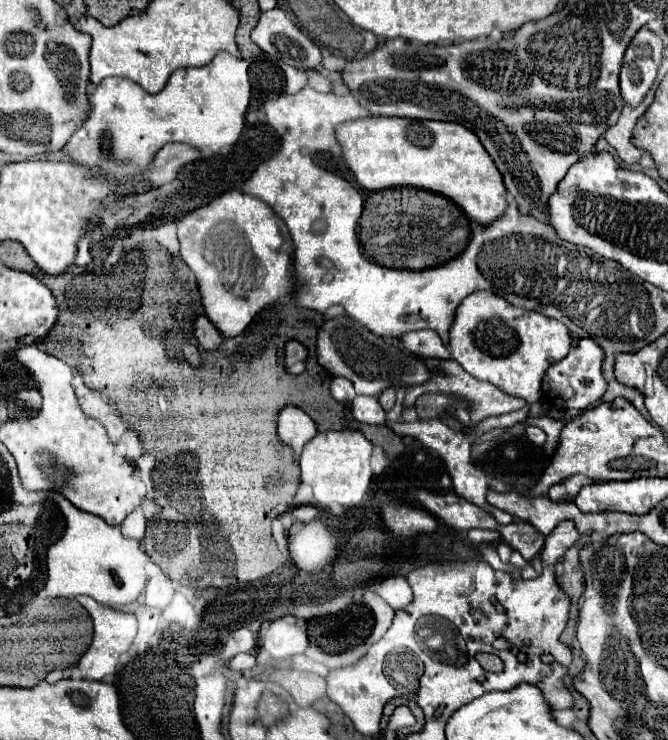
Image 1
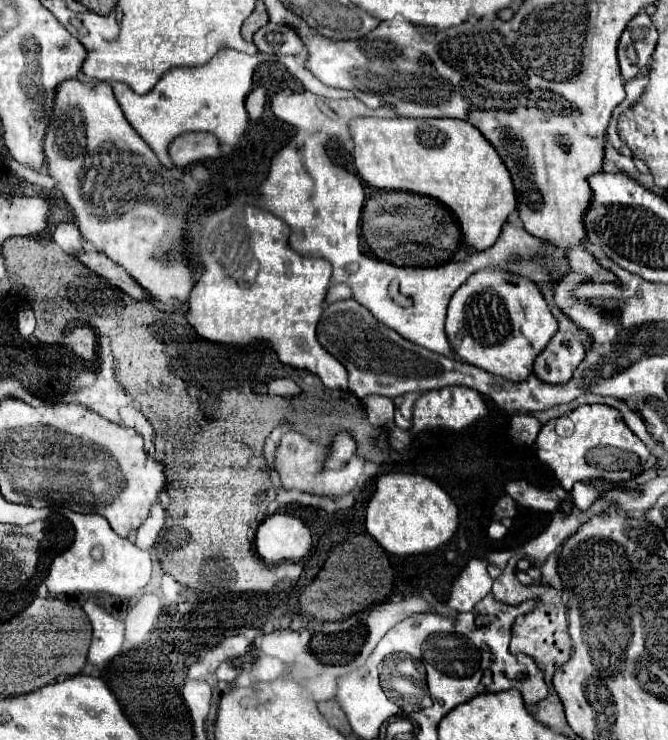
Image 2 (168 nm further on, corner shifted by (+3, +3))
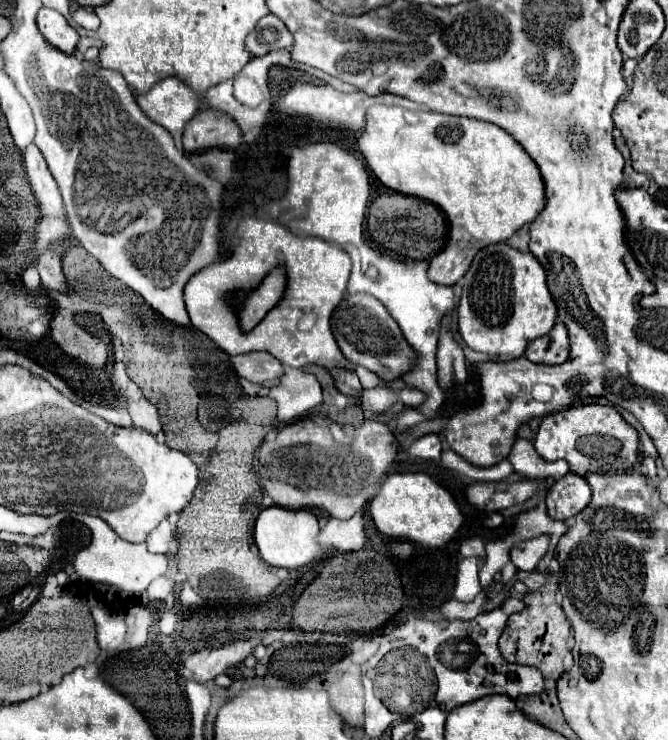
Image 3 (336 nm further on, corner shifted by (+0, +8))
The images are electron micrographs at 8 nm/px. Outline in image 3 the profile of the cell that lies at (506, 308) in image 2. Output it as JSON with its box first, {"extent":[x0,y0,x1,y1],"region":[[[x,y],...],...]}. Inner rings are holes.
{"extent":[458,243,556,359],"region":[[[496,243],[494,247],[486,247],[476,253],[470,263],[464,279],[462,279],[462,297],[458,305],[458,333],[474,351],[490,353],[500,359],[522,357],[528,341],[542,337],[556,323],[556,305],[546,285],[546,271],[540,261],[528,253],[518,251],[506,243]]]}

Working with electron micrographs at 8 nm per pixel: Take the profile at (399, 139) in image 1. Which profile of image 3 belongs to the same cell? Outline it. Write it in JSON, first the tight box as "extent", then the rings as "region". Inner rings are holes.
{"extent":[358,105,546,285],"region":[[[372,105],[366,113],[366,129],[358,139],[358,147],[382,185],[396,193],[434,203],[446,213],[450,223],[448,241],[428,263],[428,279],[438,285],[456,285],[480,249],[510,239],[522,225],[532,223],[546,205],[544,181],[538,165],[510,133],[494,123],[430,111],[410,111],[404,107]]]}

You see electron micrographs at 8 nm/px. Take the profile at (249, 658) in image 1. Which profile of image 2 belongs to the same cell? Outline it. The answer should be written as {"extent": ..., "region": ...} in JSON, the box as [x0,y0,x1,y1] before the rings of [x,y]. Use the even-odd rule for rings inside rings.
{"extent":[217,660,239,682],"region":[[[225,660],[219,668],[217,668],[217,678],[223,680],[223,682],[233,682],[239,674],[239,668],[231,662],[231,660]]]}

